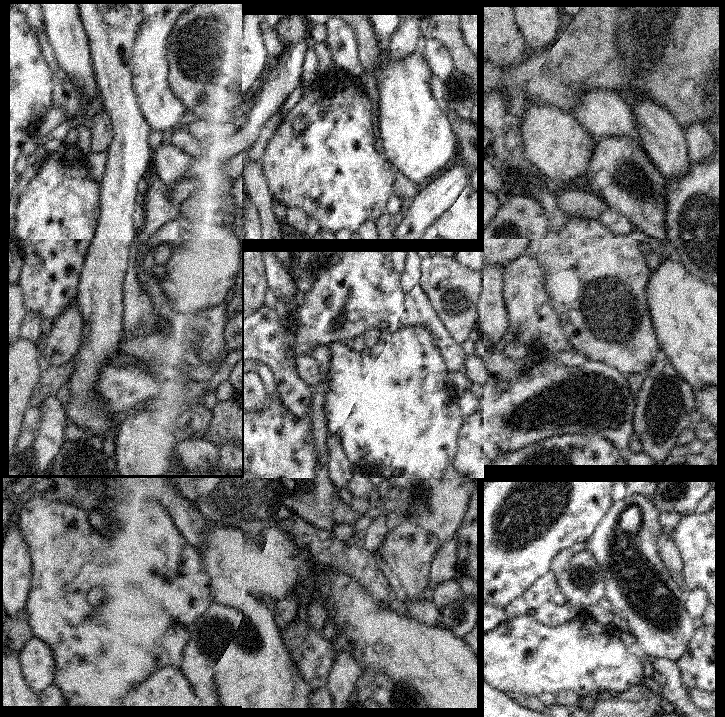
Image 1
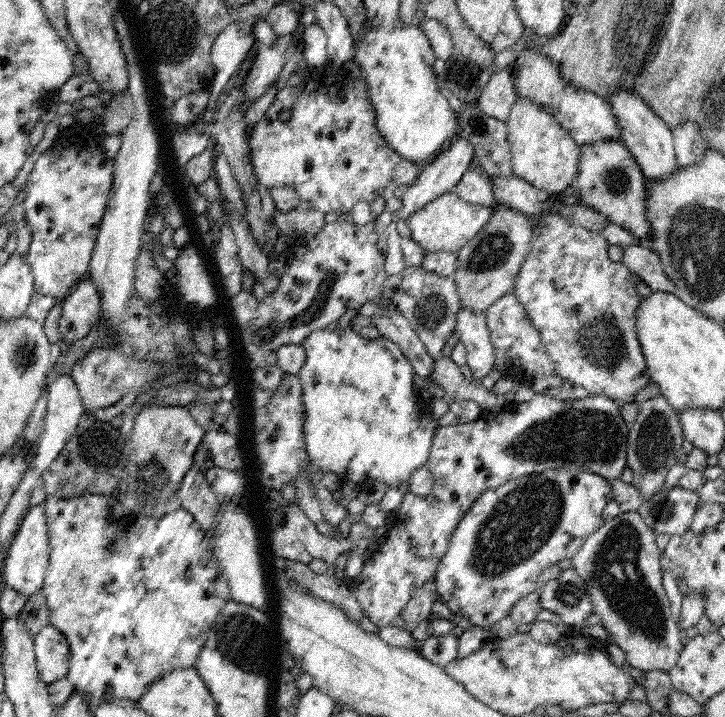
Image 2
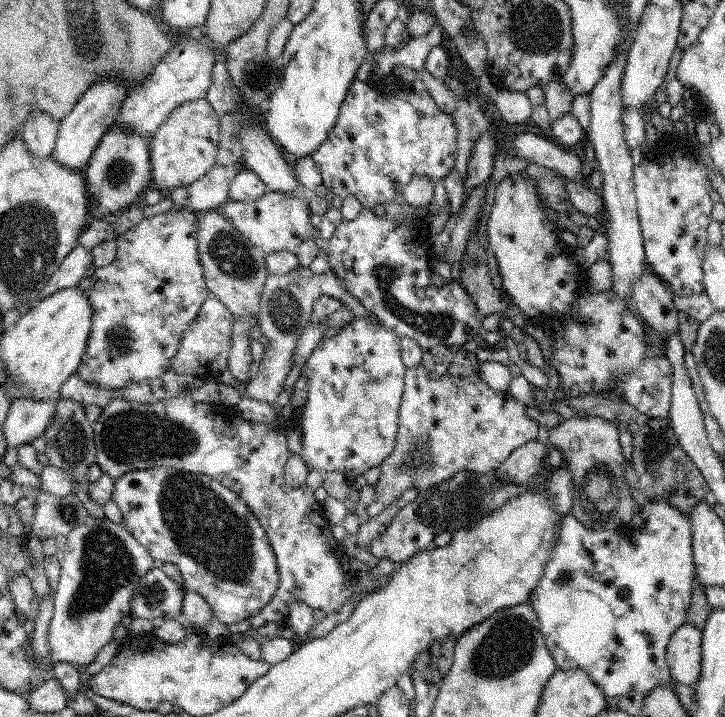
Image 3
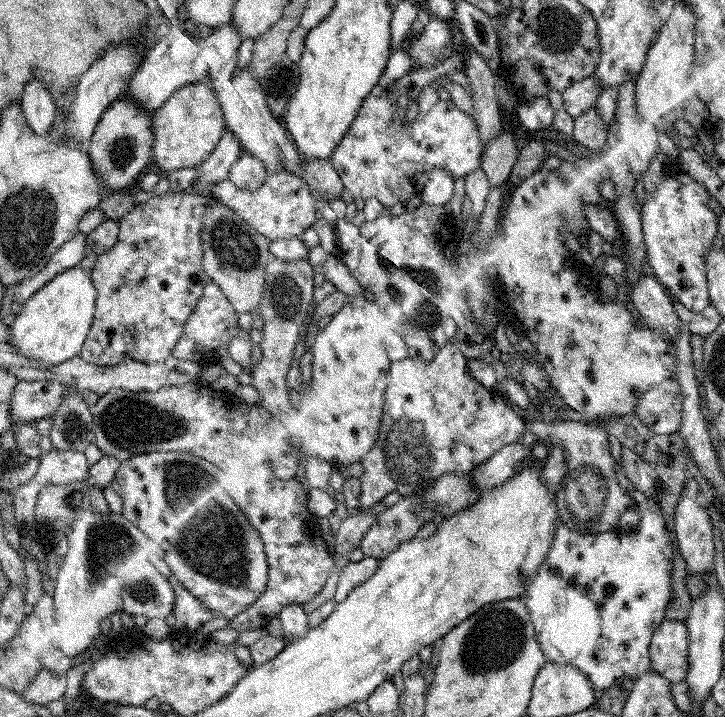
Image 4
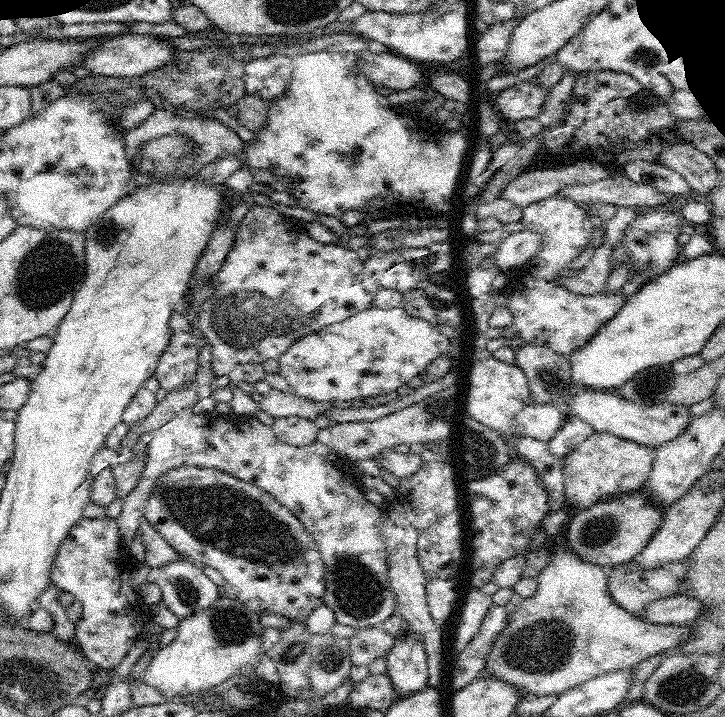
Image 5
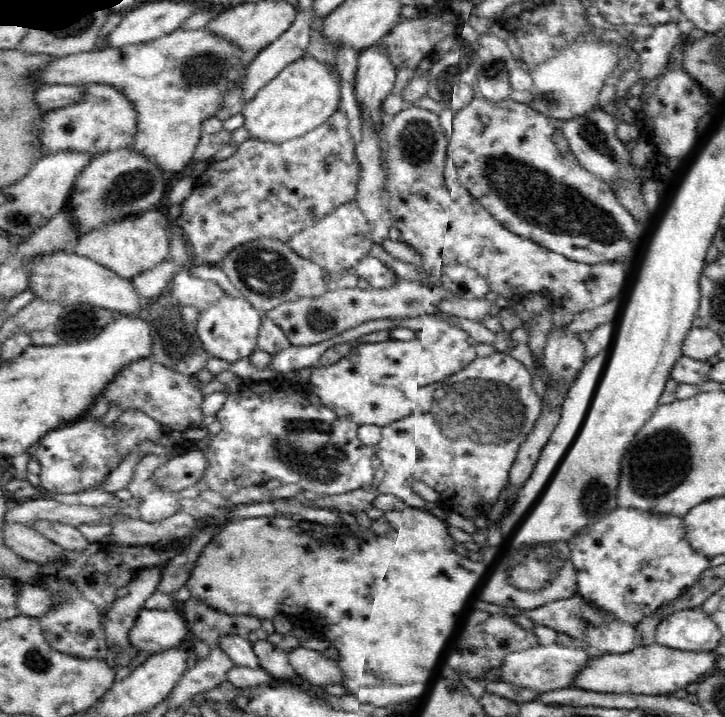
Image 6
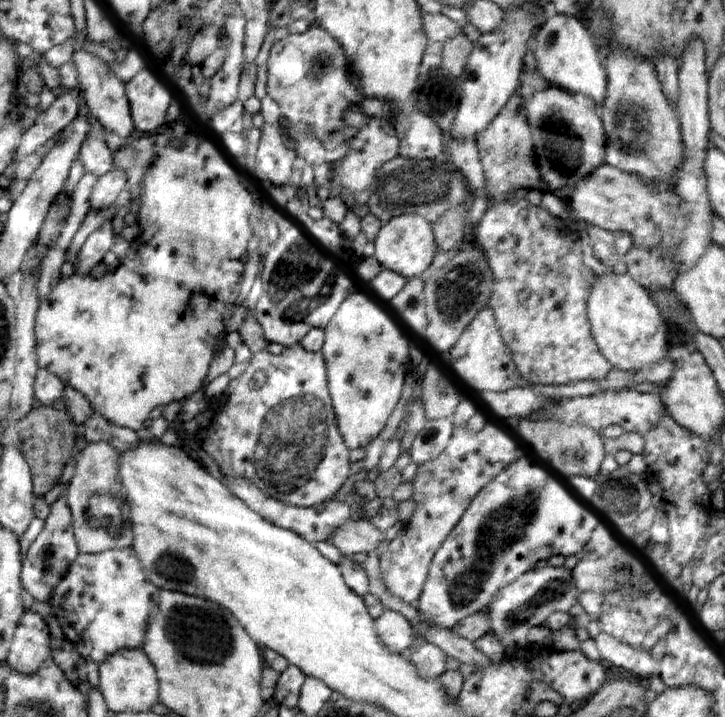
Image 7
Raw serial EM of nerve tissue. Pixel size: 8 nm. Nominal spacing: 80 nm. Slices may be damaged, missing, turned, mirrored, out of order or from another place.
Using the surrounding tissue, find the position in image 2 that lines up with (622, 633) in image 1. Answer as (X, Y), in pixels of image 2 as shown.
(617, 649)

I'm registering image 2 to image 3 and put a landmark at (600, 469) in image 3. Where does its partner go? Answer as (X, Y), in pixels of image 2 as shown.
(149, 464)

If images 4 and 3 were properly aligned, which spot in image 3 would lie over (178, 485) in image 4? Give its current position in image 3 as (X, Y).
(182, 500)

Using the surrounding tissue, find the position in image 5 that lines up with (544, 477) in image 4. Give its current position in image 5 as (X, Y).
(201, 197)

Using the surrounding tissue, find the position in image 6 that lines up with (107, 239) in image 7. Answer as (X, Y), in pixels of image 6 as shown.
(293, 652)

